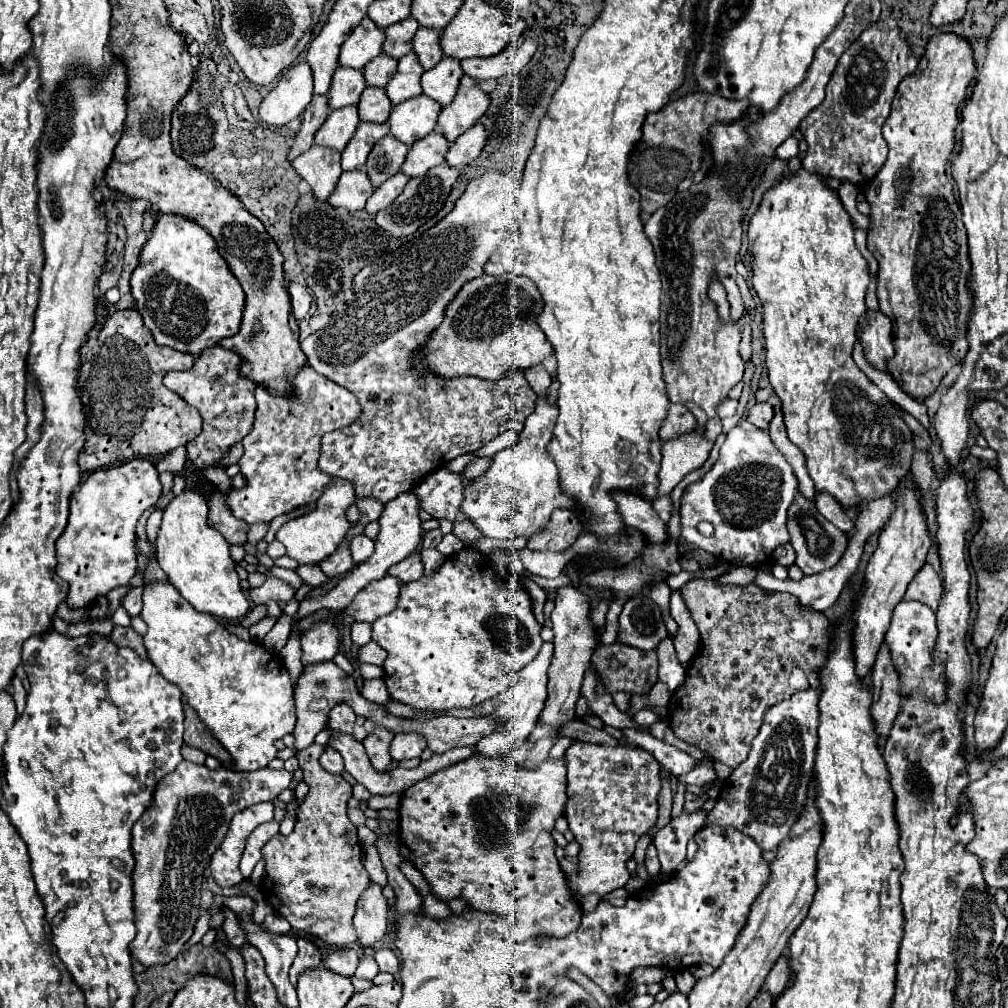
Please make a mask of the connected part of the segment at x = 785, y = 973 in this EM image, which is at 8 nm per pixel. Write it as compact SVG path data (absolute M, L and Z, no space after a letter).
M783 955L779 957L779 961L773 965L767 981L765 981L765 987L769 989L769 993L773 993L775 997L781 995L785 991L785 987L789 985L789 971L791 971L791 965L789 965L789 957Z

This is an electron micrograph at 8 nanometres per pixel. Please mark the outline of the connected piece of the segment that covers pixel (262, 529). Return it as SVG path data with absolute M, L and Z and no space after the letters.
M253 523L251 529L249 529L249 539L247 539L247 541L249 541L251 545L255 545L259 539L265 537L267 529L269 529L269 523Z

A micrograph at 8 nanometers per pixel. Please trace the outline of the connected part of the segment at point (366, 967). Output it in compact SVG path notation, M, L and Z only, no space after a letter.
M363 957L355 971L355 975L361 979L373 979L377 973L379 973L379 969L377 969L377 963L373 957Z

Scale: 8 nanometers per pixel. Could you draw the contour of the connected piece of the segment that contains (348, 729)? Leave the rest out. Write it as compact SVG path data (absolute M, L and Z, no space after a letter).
M337 703L329 713L329 727L339 729L343 733L353 733L355 713L347 703Z

